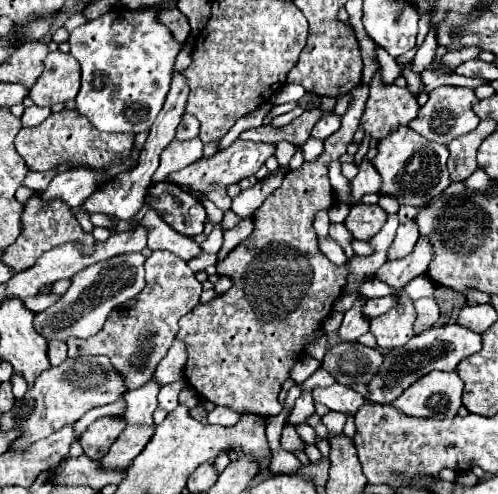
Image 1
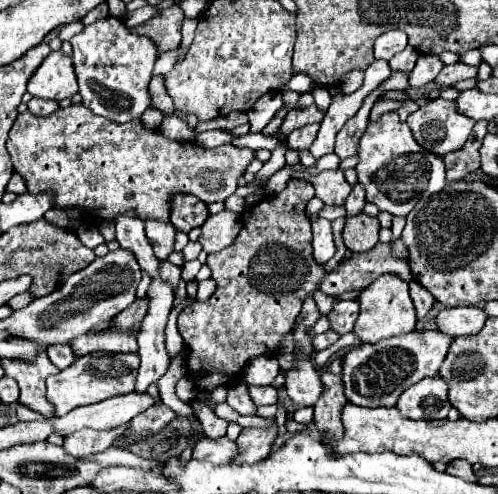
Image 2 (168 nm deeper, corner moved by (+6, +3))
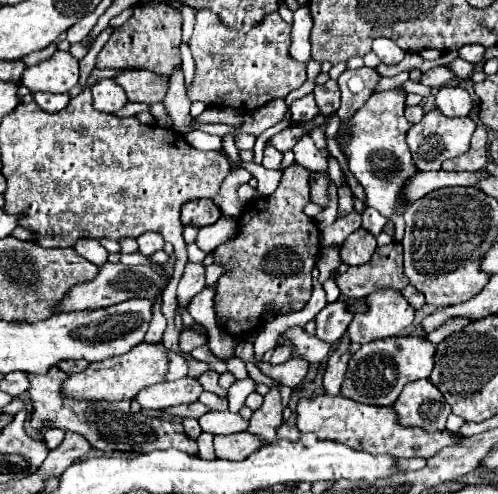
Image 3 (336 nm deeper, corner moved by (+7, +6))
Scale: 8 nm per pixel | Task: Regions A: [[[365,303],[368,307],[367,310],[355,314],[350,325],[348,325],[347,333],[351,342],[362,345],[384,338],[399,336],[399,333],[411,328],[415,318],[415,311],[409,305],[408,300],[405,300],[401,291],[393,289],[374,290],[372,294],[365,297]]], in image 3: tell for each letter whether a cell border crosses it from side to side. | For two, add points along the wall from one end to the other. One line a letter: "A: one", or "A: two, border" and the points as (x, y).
A: one

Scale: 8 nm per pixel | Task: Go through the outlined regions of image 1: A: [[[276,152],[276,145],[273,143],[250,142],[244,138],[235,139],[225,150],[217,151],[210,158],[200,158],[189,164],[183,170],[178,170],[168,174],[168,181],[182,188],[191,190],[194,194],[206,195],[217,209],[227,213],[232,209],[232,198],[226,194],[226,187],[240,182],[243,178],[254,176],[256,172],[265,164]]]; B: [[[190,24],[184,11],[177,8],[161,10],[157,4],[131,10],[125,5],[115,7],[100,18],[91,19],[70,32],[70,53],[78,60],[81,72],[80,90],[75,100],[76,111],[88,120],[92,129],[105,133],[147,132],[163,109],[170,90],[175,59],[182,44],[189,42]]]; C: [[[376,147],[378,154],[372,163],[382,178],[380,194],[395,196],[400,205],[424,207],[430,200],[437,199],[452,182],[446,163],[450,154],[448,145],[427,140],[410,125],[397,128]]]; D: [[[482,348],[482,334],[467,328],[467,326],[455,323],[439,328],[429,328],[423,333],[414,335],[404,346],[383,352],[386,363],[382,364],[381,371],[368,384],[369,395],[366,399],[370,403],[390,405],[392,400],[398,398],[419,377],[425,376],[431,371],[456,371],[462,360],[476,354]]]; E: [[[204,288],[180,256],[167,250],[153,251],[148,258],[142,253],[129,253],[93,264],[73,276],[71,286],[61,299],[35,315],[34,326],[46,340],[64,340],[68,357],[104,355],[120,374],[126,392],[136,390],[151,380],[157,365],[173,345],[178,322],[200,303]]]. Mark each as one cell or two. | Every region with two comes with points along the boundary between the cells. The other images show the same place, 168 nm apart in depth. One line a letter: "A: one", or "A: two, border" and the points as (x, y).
A: one
B: two, border (162, 10), (158, 18), (181, 44)
C: one
D: one
E: two, border (146, 258), (142, 288), (117, 306), (93, 335), (86, 338), (69, 335), (66, 341)

